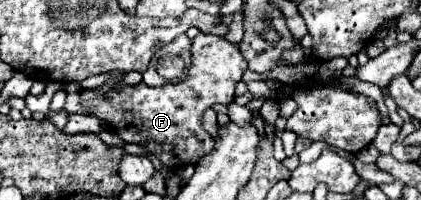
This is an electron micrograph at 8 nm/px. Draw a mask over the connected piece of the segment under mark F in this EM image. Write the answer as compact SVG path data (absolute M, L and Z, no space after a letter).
M197 34L193 40L193 62L187 70L187 78L179 84L163 84L151 88L147 84L125 86L119 92L109 92L103 98L93 96L91 90L83 90L83 106L89 114L95 114L107 122L107 128L119 134L125 142L145 146L167 166L173 164L197 164L215 146L209 132L205 132L201 118L205 110L215 104L229 104L235 100L235 84L243 78L247 66L239 48L221 36Z

